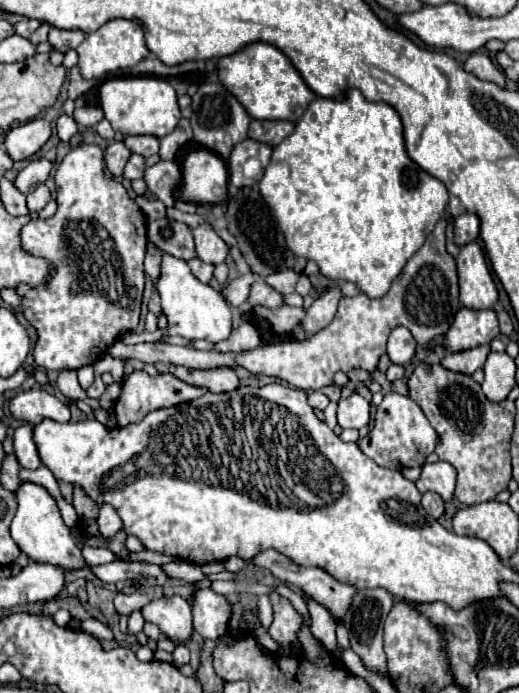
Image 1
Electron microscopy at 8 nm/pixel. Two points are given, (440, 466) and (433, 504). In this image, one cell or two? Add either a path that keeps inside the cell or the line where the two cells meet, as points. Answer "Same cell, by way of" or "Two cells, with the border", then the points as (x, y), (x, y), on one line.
Two cells, with the border (422, 494), (425, 494), (426, 492), (437, 493), (437, 495), (440, 495), (441, 499), (443, 499), (443, 501), (446, 504)

